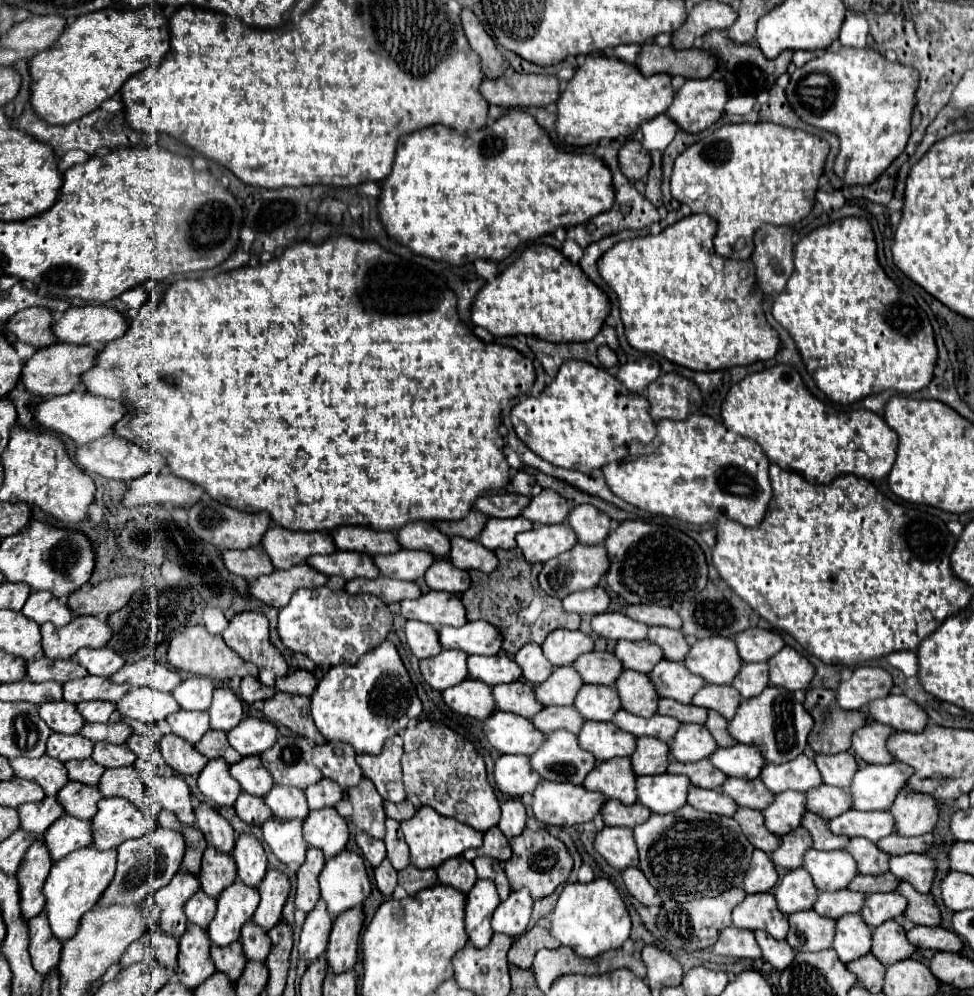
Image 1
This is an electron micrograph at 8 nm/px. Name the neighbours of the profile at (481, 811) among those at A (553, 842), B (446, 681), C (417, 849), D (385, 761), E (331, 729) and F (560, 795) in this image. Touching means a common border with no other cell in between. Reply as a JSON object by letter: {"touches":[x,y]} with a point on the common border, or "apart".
{"A":"apart","B":"apart","C":{"touches":[453,818]},"D":{"touches":[402,771]},"E":{"touches":[410,723]},"F":"apart"}

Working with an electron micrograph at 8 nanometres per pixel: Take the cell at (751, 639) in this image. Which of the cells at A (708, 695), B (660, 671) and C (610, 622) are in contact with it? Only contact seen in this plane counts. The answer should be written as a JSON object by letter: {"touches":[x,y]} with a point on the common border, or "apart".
{"A":"apart","B":"apart","C":"apart"}

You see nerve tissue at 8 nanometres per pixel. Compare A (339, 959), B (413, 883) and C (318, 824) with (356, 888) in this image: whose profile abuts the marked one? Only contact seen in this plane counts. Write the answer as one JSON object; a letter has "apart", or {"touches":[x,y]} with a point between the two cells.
{"A":{"touches":[347,910]},"B":"apart","C":{"touches":[336,854]}}

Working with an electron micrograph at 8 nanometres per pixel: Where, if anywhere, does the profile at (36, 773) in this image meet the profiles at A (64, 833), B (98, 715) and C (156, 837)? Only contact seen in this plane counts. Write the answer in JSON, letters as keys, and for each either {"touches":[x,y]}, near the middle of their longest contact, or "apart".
{"A":"apart","B":"apart","C":"apart"}

